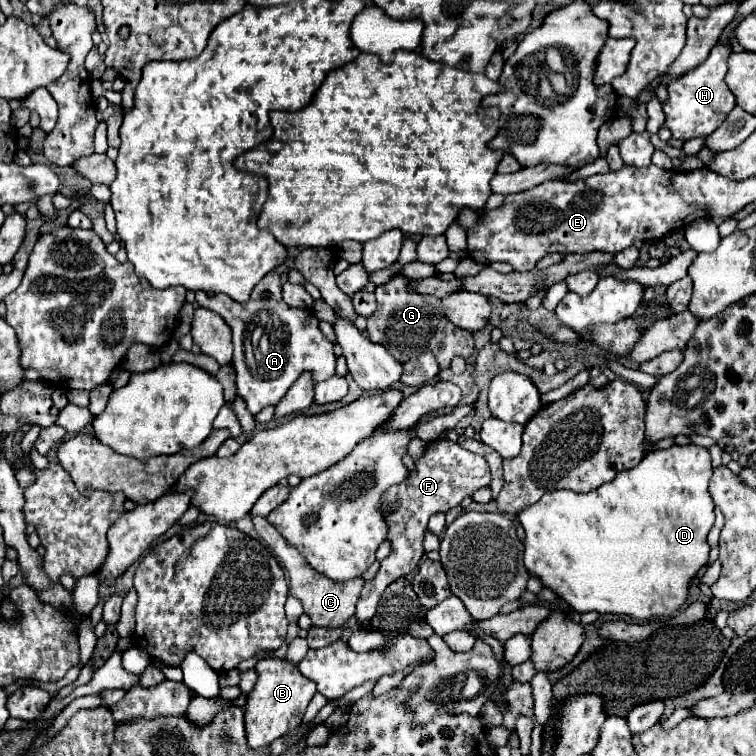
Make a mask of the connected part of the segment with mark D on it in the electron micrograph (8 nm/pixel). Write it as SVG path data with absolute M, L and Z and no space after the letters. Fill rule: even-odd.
M689 444L689 446L673 446L669 450L653 450L643 456L643 460L627 470L621 472L613 482L607 482L587 494L577 494L577 492L567 492L567 490L555 490L547 492L539 502L531 504L529 508L523 508L523 512L517 514L523 530L525 530L525 568L529 576L535 576L541 580L541 584L549 590L553 590L559 598L563 598L577 614L583 612L599 612L599 614L627 614L635 620L649 620L649 618L661 618L661 616L673 616L685 602L689 594L689 584L699 572L701 566L709 562L709 544L707 544L707 534L715 522L713 514L713 498L709 494L709 480L713 476L713 466L711 466L711 456L707 448Z

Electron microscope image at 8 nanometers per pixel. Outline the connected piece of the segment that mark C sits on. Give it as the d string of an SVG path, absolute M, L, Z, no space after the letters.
M255 516L253 526L255 526L263 544L287 568L287 572L289 572L289 594L295 596L303 604L305 614L313 620L313 626L317 626L317 628L337 628L337 626L345 624L355 614L355 604L357 604L359 592L361 592L363 582L365 582L363 578L353 578L353 580L347 580L347 582L333 582L327 576L315 572L305 562L305 558L299 554L299 550L293 548L275 528L271 528L271 524L267 524L265 518Z

